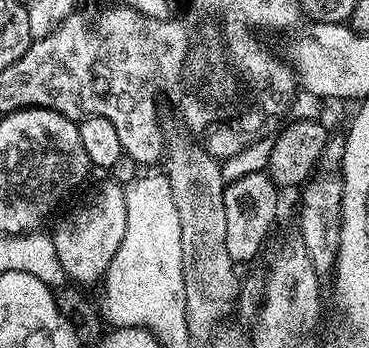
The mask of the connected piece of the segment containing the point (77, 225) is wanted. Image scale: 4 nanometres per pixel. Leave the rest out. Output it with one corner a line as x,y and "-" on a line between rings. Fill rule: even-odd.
107,178
101,183
90,206
79,206
69,213
63,225
53,230
56,261
60,269
71,276
72,281
85,284
99,283
106,277
109,264
125,236
128,212
125,207
125,188
115,179

